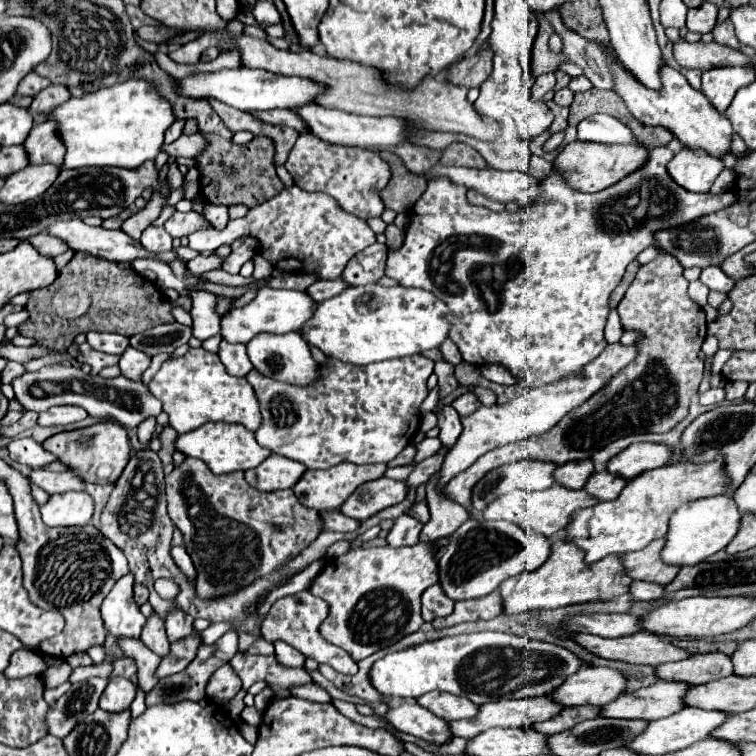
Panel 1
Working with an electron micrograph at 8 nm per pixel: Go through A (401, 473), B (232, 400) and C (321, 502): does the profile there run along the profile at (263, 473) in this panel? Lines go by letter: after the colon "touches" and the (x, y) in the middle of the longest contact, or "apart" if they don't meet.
A: apart
B: apart
C: touches (299, 478)

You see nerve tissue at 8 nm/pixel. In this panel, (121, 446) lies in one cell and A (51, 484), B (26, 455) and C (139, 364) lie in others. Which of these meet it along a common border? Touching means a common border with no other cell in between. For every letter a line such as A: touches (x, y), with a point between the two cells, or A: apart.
A: touches (78, 475)
B: touches (50, 451)
C: apart

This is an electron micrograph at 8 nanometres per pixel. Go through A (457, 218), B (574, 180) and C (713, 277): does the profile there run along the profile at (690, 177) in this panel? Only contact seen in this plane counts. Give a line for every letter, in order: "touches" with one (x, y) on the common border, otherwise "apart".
A: touches (679, 184)
B: apart
C: apart

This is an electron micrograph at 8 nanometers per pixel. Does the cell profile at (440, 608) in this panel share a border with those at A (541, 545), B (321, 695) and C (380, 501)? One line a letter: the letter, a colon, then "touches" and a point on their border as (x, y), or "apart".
A: touches (444, 593)
B: apart
C: apart

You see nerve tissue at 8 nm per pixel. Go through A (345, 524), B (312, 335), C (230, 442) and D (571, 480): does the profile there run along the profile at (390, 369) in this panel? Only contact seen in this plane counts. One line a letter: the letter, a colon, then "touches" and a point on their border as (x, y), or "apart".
A: apart
B: touches (371, 363)
C: touches (260, 444)
D: apart

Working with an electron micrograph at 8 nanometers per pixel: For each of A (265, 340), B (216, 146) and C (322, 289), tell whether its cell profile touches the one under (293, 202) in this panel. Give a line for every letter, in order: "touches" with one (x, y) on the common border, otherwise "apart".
A: apart
B: touches (267, 200)
C: touches (329, 279)

